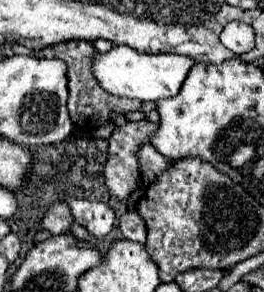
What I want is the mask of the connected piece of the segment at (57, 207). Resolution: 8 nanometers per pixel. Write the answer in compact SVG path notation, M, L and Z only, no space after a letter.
M54 202L48 208L48 212L44 216L44 222L42 222L42 226L46 230L50 230L52 234L66 234L72 224L74 224L72 210L68 210L68 206L64 206L60 202Z

